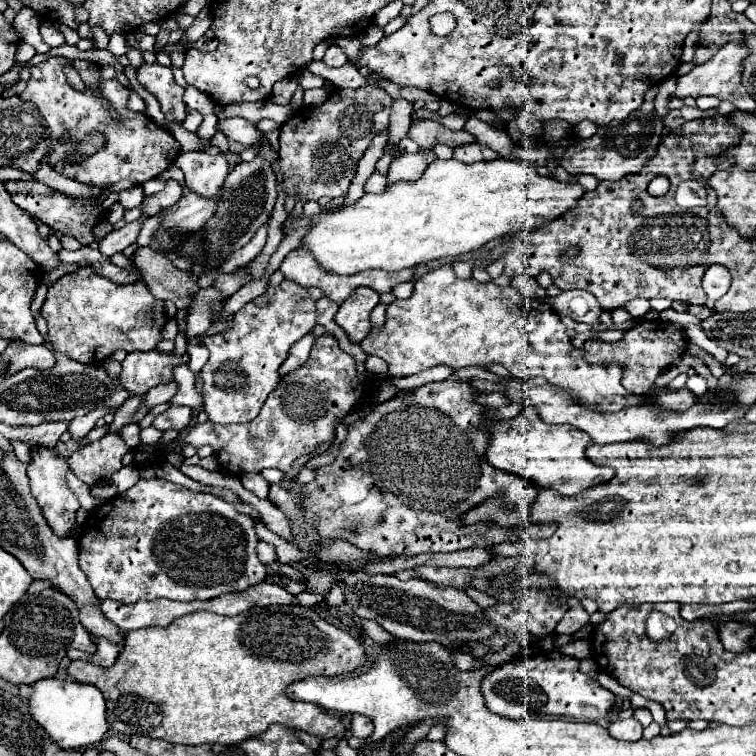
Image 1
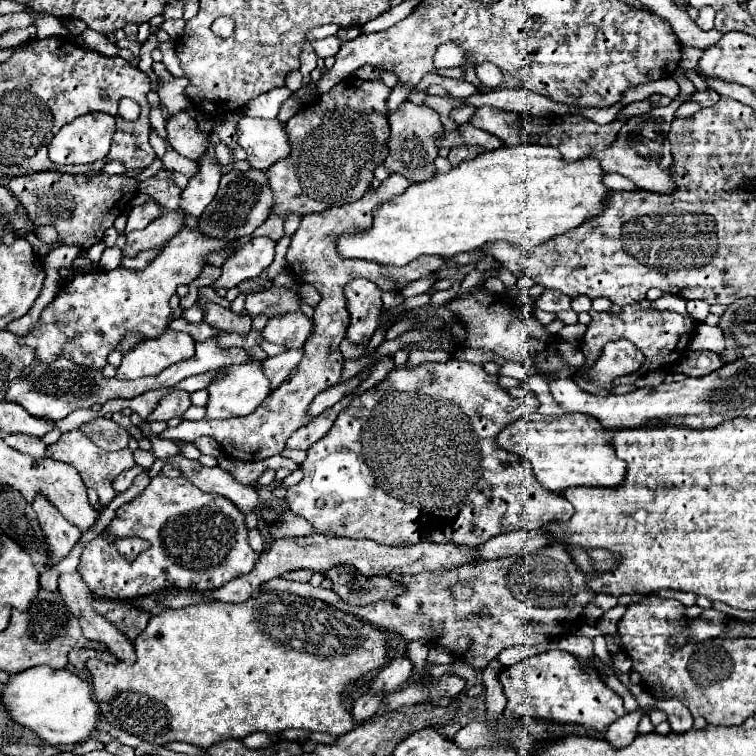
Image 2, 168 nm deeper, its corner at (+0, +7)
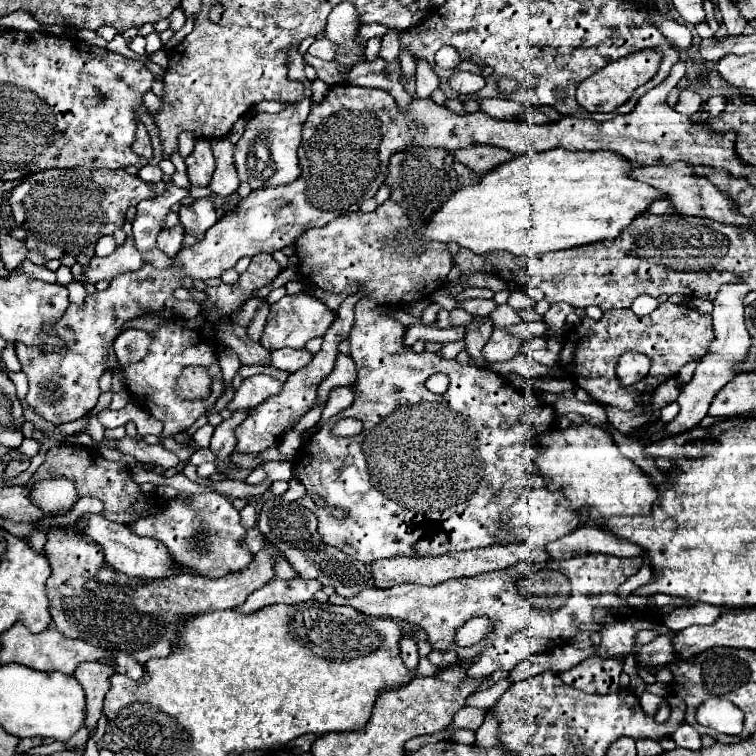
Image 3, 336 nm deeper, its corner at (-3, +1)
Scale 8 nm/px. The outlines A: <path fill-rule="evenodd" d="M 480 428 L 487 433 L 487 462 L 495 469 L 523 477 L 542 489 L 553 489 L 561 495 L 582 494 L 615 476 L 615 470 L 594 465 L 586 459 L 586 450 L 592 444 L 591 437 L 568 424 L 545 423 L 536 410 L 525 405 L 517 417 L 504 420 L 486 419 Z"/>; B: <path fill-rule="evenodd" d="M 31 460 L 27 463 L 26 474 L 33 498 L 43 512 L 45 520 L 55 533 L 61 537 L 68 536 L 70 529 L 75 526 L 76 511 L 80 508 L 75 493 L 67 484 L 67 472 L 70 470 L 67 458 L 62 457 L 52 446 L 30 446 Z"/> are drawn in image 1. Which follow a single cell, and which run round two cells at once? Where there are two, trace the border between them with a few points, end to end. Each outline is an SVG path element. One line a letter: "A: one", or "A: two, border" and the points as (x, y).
A: one
B: one

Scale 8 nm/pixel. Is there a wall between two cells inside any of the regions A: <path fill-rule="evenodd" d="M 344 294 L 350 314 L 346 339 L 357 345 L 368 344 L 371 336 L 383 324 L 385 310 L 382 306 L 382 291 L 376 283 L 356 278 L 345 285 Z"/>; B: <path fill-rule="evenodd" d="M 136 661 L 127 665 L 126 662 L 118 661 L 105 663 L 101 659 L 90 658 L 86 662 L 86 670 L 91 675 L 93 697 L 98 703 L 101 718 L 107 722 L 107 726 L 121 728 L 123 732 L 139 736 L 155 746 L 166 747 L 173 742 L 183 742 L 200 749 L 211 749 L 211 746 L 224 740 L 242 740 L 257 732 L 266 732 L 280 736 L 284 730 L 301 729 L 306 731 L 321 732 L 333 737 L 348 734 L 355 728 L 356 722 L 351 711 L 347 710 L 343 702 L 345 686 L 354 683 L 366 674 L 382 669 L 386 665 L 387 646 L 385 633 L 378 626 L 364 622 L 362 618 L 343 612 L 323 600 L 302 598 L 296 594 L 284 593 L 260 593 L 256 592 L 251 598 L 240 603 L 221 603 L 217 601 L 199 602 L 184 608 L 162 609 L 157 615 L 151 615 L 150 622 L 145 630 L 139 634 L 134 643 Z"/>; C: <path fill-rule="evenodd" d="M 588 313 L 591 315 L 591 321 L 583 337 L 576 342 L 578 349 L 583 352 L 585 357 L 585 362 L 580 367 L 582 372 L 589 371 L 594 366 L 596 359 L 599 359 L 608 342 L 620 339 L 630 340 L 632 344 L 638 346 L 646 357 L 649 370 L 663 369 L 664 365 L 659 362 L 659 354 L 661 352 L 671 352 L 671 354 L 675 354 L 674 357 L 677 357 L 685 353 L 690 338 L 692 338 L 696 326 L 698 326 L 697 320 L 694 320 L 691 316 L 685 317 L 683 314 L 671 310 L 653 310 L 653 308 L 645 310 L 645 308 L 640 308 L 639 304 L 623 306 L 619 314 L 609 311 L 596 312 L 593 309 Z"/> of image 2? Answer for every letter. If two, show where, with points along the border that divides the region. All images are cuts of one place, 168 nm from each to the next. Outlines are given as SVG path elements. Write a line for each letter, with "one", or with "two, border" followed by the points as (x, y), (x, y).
A: one
B: one
C: one

